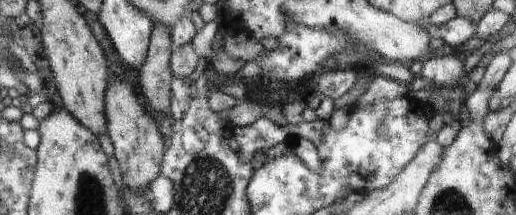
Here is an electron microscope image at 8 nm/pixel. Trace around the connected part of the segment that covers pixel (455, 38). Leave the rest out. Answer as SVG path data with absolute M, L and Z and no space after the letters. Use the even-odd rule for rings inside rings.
M455 17L440 25L432 23L419 25L428 32L430 38L441 38L446 49L450 46L459 48L476 34L476 24L468 18Z

